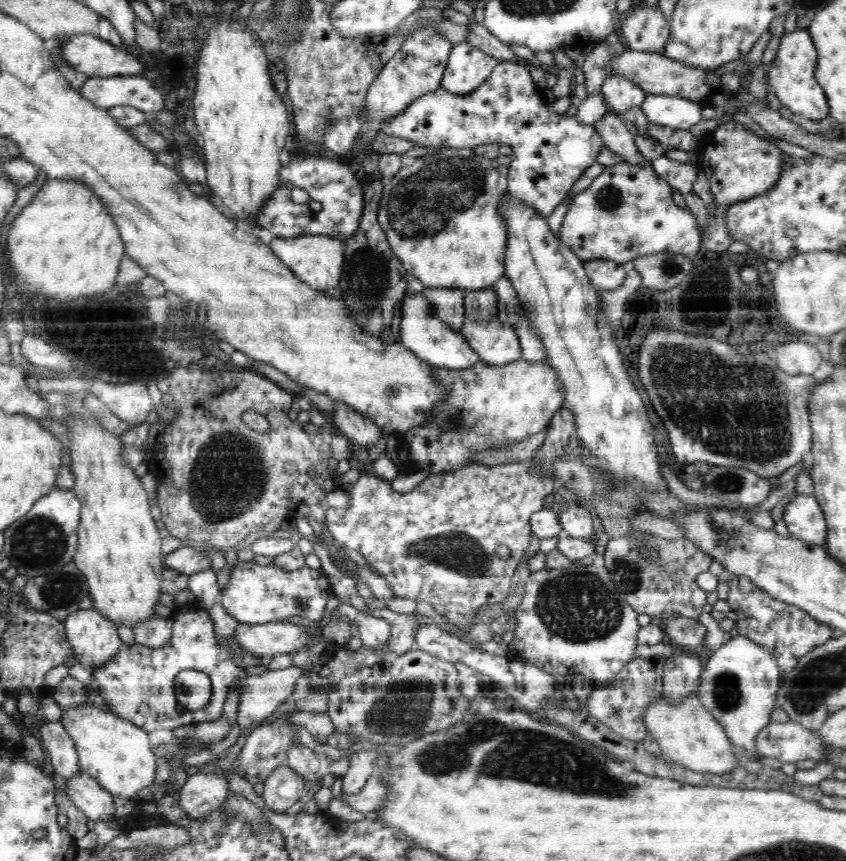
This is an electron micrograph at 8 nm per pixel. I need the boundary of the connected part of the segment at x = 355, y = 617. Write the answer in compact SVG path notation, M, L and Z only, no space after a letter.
M341 603L337 610L342 617L351 620L355 633L360 636L364 647L383 649L389 641L391 626L388 621L368 615L349 603Z

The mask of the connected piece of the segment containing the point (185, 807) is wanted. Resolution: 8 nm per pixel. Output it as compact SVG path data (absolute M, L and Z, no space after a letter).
M196 773L189 776L186 782L182 785L178 794L178 807L183 814L186 814L190 819L206 819L215 809L222 807L224 800L229 794L229 784L224 777L216 775L216 773Z

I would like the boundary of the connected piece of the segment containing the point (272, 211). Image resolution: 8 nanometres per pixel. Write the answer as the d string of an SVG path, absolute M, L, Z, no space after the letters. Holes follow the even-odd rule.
M308 155L307 157L292 158L287 167L280 168L280 182L275 194L263 207L261 214L257 216L257 227L269 230L276 235L276 238L297 238L300 236L324 235L344 242L346 238L352 238L352 234L358 232L360 228L360 218L364 212L364 190L350 167L350 158L329 158L318 155ZM294 188L304 189L310 195L309 201L303 204L295 204L291 198L291 191Z

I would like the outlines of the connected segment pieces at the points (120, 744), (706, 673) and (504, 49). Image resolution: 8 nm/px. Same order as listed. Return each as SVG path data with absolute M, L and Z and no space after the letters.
M90 702L63 711L60 722L75 743L82 771L95 778L104 790L115 798L128 800L146 786L154 784L158 762L145 730L110 711L95 708Z
M731 637L704 660L696 696L709 714L722 725L739 757L762 758L756 751L756 736L771 722L782 678L776 658L764 646L743 637Z
M471 20L468 26L468 36L466 36L466 41L472 46L483 50L486 54L499 59L500 61L512 61L521 64L526 64L529 66L533 64L534 66L539 66L540 63L533 59L532 61L524 60L518 57L511 49L508 43L502 42L500 39L496 38L490 30L488 30L484 25L478 24L476 21Z

